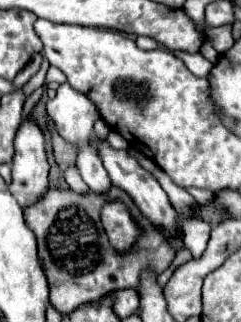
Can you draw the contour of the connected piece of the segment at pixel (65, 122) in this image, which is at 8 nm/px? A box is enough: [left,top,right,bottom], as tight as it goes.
[47,82,101,144]

